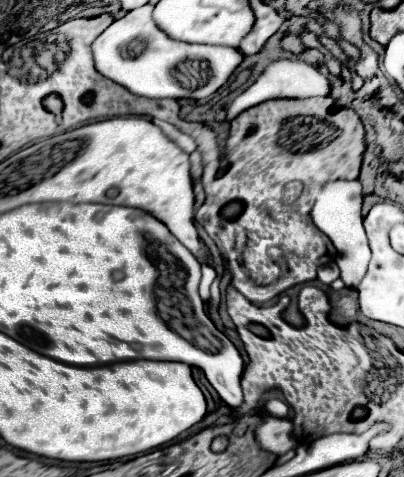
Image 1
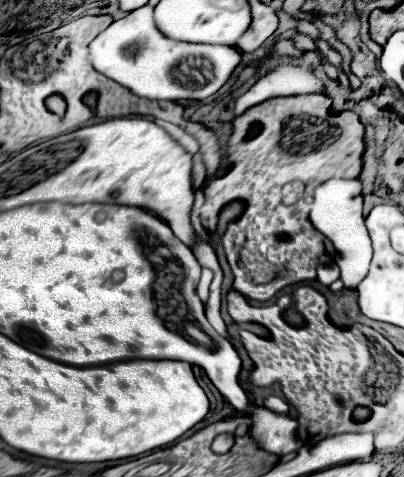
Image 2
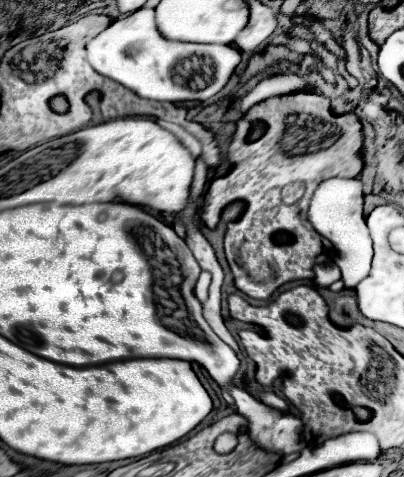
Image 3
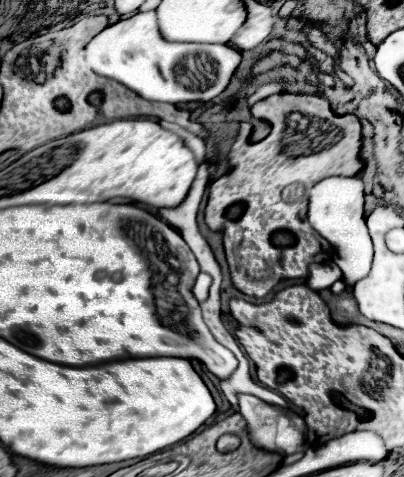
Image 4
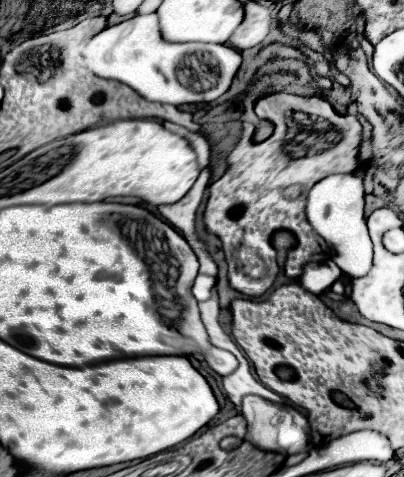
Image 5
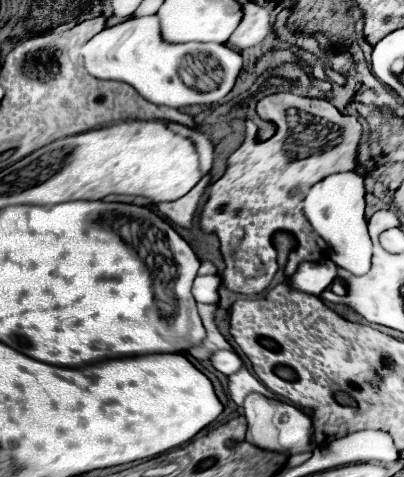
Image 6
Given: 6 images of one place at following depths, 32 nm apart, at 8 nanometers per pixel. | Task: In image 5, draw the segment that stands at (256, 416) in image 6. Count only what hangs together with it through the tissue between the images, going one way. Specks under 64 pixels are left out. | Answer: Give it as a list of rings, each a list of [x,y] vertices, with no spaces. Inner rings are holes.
[[[244,396],[242,400],[242,414],[248,422],[248,434],[246,440],[262,450],[270,452],[282,452],[282,454],[298,454],[304,452],[308,446],[308,432],[310,422],[304,414],[300,414],[296,408],[288,404],[274,404],[270,400],[264,400],[260,396]]]

